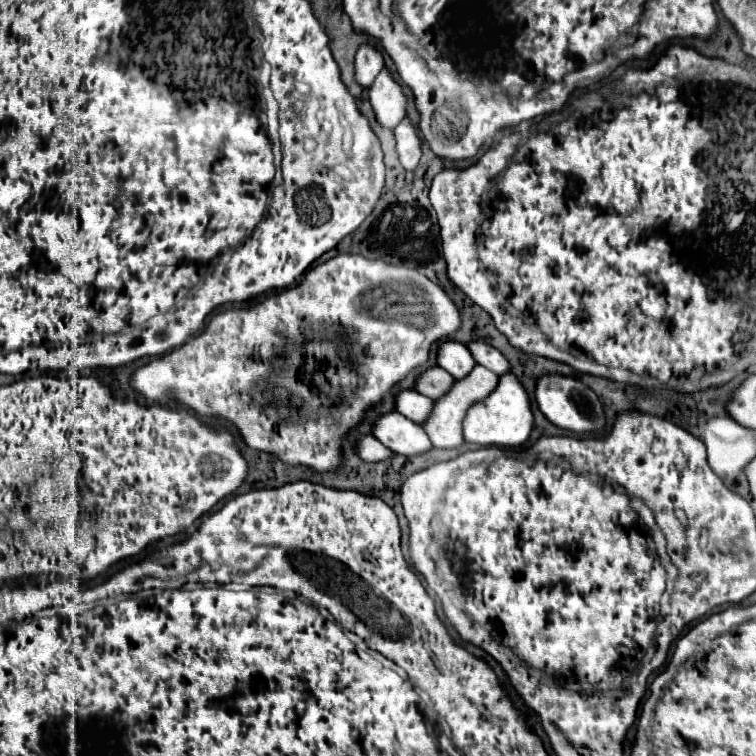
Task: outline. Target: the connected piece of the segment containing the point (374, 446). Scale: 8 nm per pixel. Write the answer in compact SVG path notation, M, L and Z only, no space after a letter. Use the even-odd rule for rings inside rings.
M361 436L361 440L359 440L359 444L357 444L359 448L357 448L357 452L359 452L359 456L363 458L363 460L367 460L367 462L383 462L383 460L391 460L395 454L389 450L389 448L385 448L377 438L373 438L373 436Z

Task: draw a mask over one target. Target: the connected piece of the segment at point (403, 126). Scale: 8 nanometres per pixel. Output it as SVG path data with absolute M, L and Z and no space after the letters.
M403 118L395 128L395 138L401 166L405 170L415 170L421 158L421 136L417 132L417 126L409 118Z

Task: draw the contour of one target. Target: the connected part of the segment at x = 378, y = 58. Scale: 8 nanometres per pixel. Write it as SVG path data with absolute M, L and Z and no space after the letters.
M361 44L355 56L355 78L361 86L369 88L373 84L373 78L383 68L383 56L381 52L371 44Z

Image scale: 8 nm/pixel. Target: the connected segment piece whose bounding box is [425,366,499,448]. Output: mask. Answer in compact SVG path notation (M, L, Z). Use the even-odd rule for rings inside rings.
M477 366L467 378L457 380L453 384L453 388L449 390L449 394L445 394L445 398L439 398L435 402L433 414L425 422L425 432L429 434L433 446L435 448L459 448L465 442L465 438L463 438L463 418L465 418L465 412L473 404L483 402L497 388L497 384L499 384L499 376L493 374L491 370L483 368L483 366ZM439 402L441 402L441 406L439 406Z

